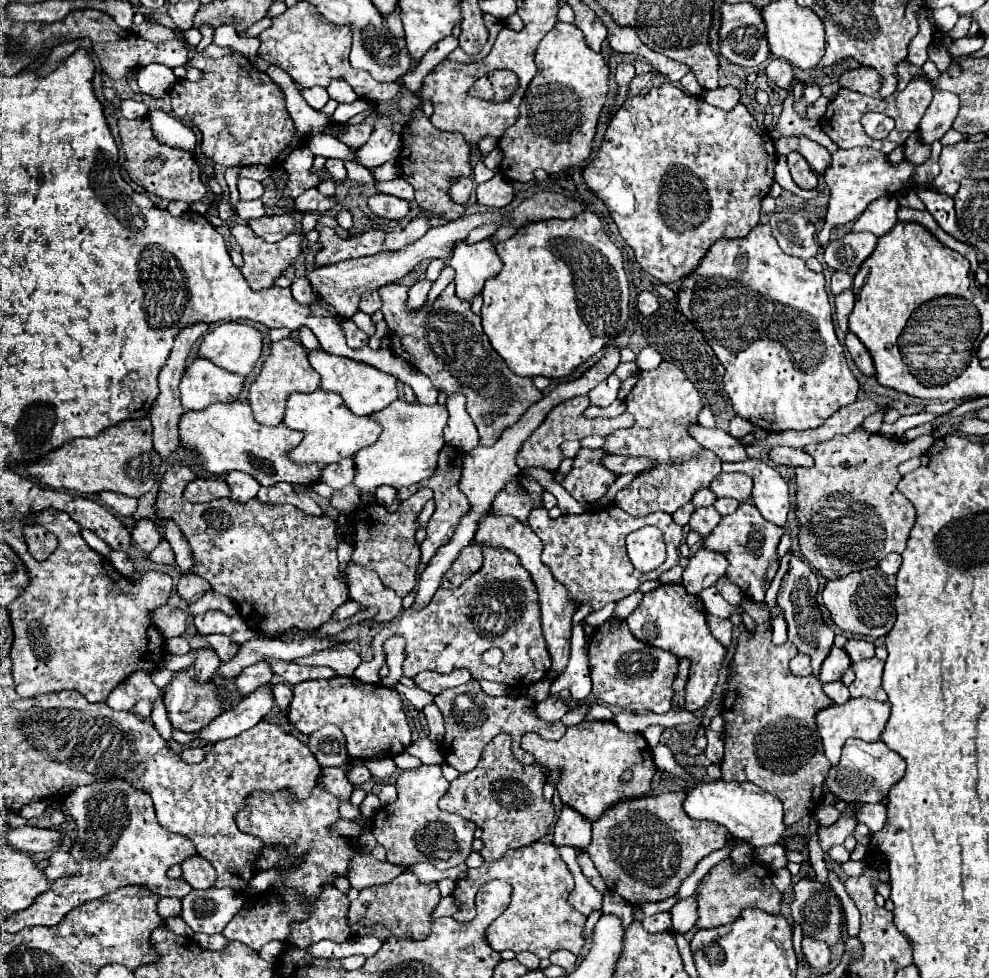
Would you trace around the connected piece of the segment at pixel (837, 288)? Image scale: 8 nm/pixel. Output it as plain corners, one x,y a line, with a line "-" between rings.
835,271
833,277
831,277
831,293
833,295
839,295
843,289
847,289
849,285
853,285
853,277
851,275
845,275
841,271

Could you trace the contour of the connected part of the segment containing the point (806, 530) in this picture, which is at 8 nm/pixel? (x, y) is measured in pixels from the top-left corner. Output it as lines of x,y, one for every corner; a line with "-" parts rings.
857,427
853,433
849,435
835,435
831,441
825,443
813,443
807,445
807,453
815,459
815,465
805,469
805,467
797,467
797,521
799,521
799,543
801,543
801,553
803,557
809,561
811,567
815,567
825,579
841,579
853,571
863,571
863,569
871,569
877,567
879,561
889,555
889,553
903,553
907,539
909,539
909,531
915,523
915,507
897,491
897,483
901,481
901,475
897,473
899,463
911,459
911,457
919,457
923,455
931,445
933,445
933,437
931,435
921,435
913,441
897,441
897,439
887,439
887,437
879,437
875,433
867,433
863,427

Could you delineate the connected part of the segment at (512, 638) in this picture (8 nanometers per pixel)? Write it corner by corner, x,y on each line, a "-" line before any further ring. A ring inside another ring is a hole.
483,547
483,567
471,575
455,591
441,591
433,595
431,603
423,609
405,609
401,617
393,619
375,639
375,657
369,663
361,663
355,671
359,681
379,683
377,671
385,663
383,641
389,635
403,635
407,639
407,659
403,671
407,677
415,677
421,671
437,671
441,675
455,669
469,669
475,679
497,681
505,685
527,687
543,679
551,669
549,651
541,633
541,613
537,603
537,589
529,573
519,565
519,559
505,549
-
499,647
503,661
497,667
487,667
481,661
481,653

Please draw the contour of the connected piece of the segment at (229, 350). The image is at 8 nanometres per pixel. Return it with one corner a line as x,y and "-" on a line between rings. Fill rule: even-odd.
219,323
201,341
199,355
237,375
249,375
263,351
263,335
243,323

